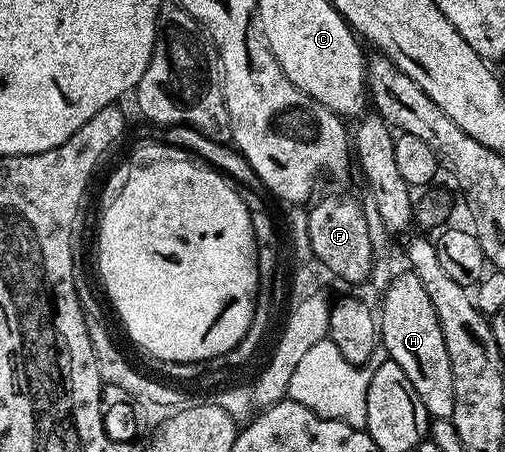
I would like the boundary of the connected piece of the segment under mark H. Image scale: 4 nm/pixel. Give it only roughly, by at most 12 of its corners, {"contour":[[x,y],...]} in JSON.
{"contour":[[390,281],[384,354],[433,419],[452,419],[451,361],[423,281]]}

